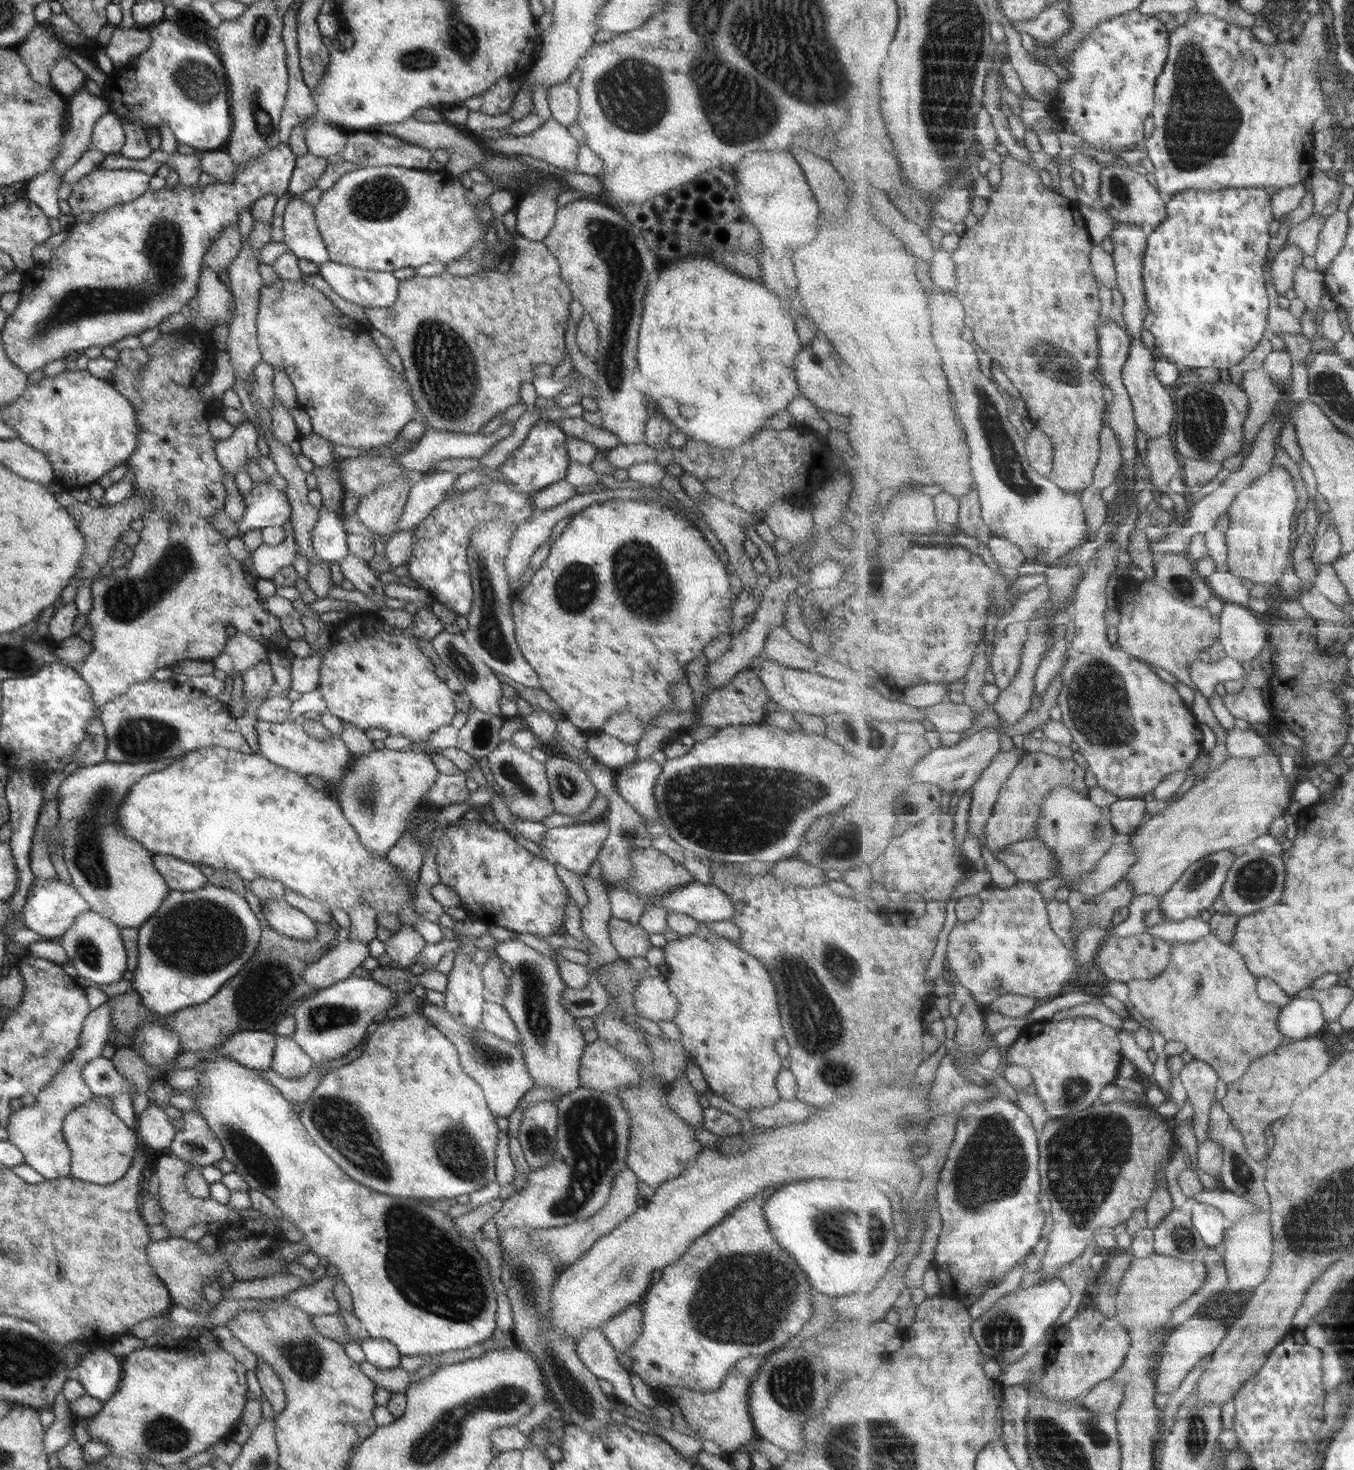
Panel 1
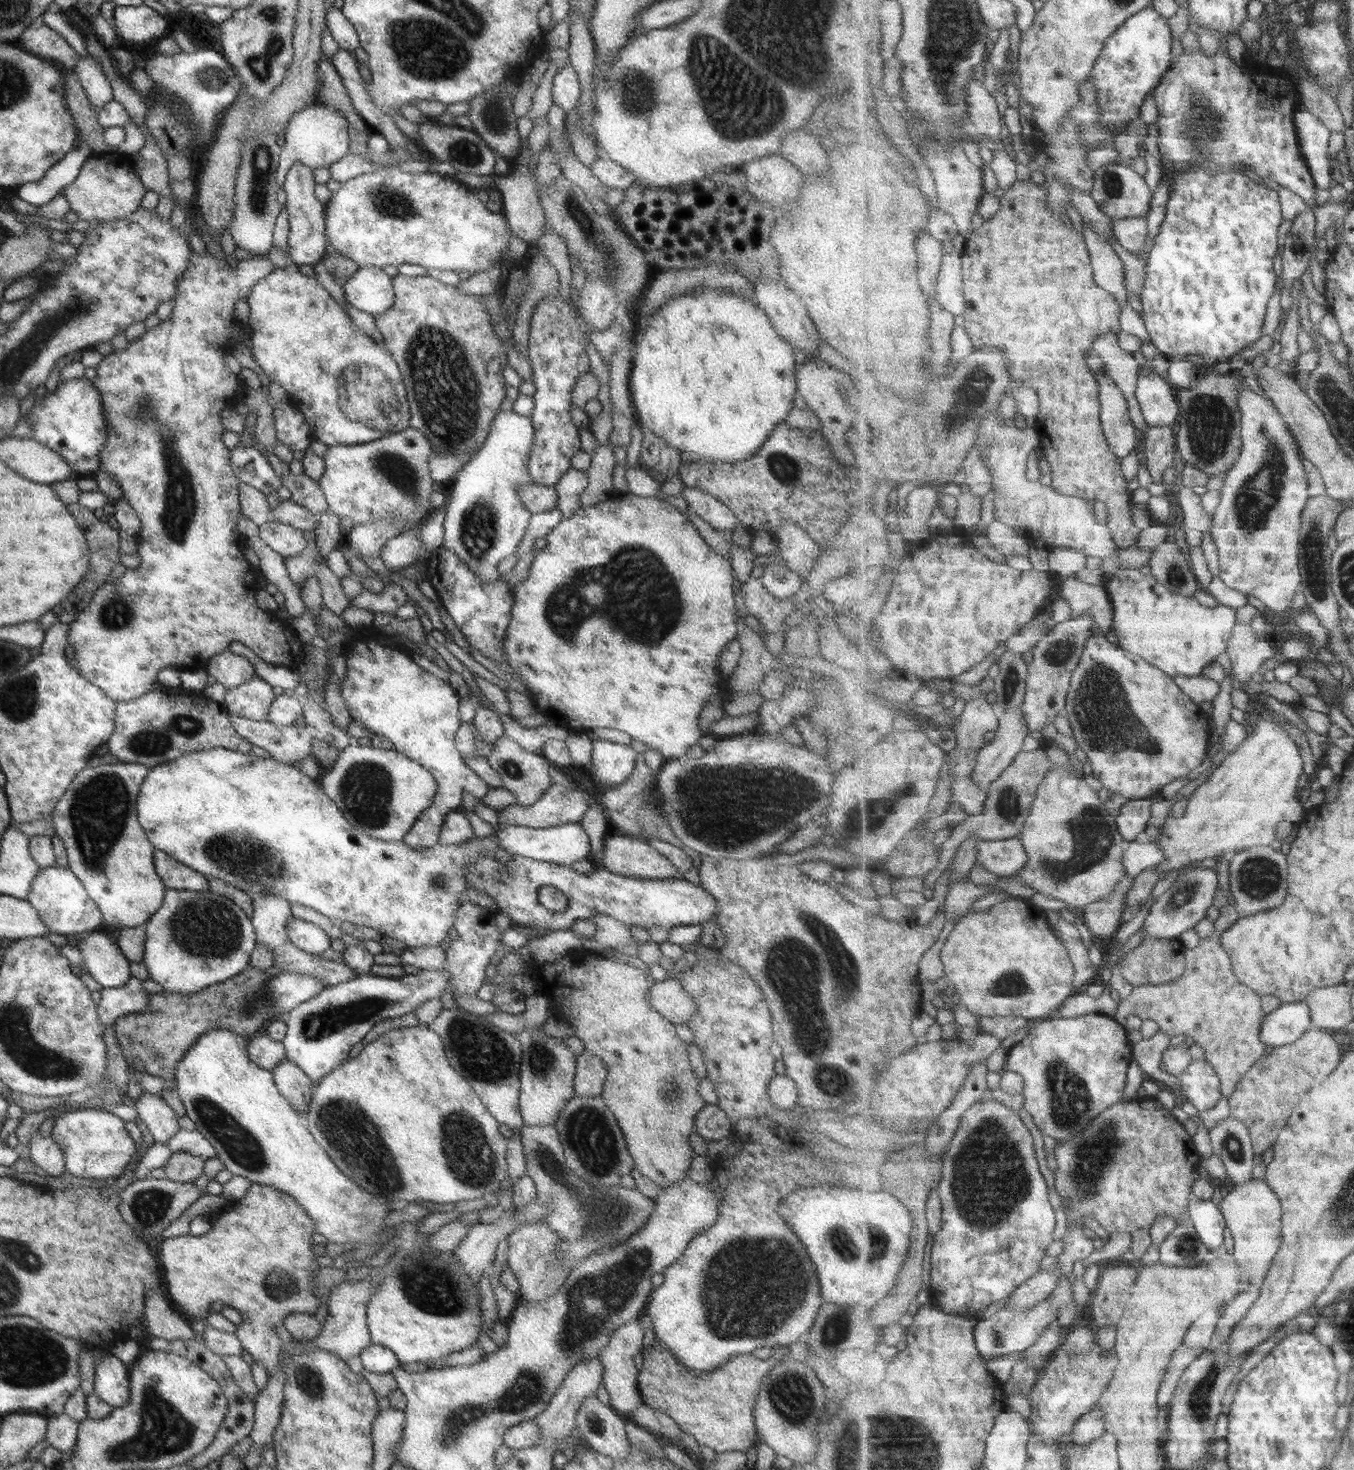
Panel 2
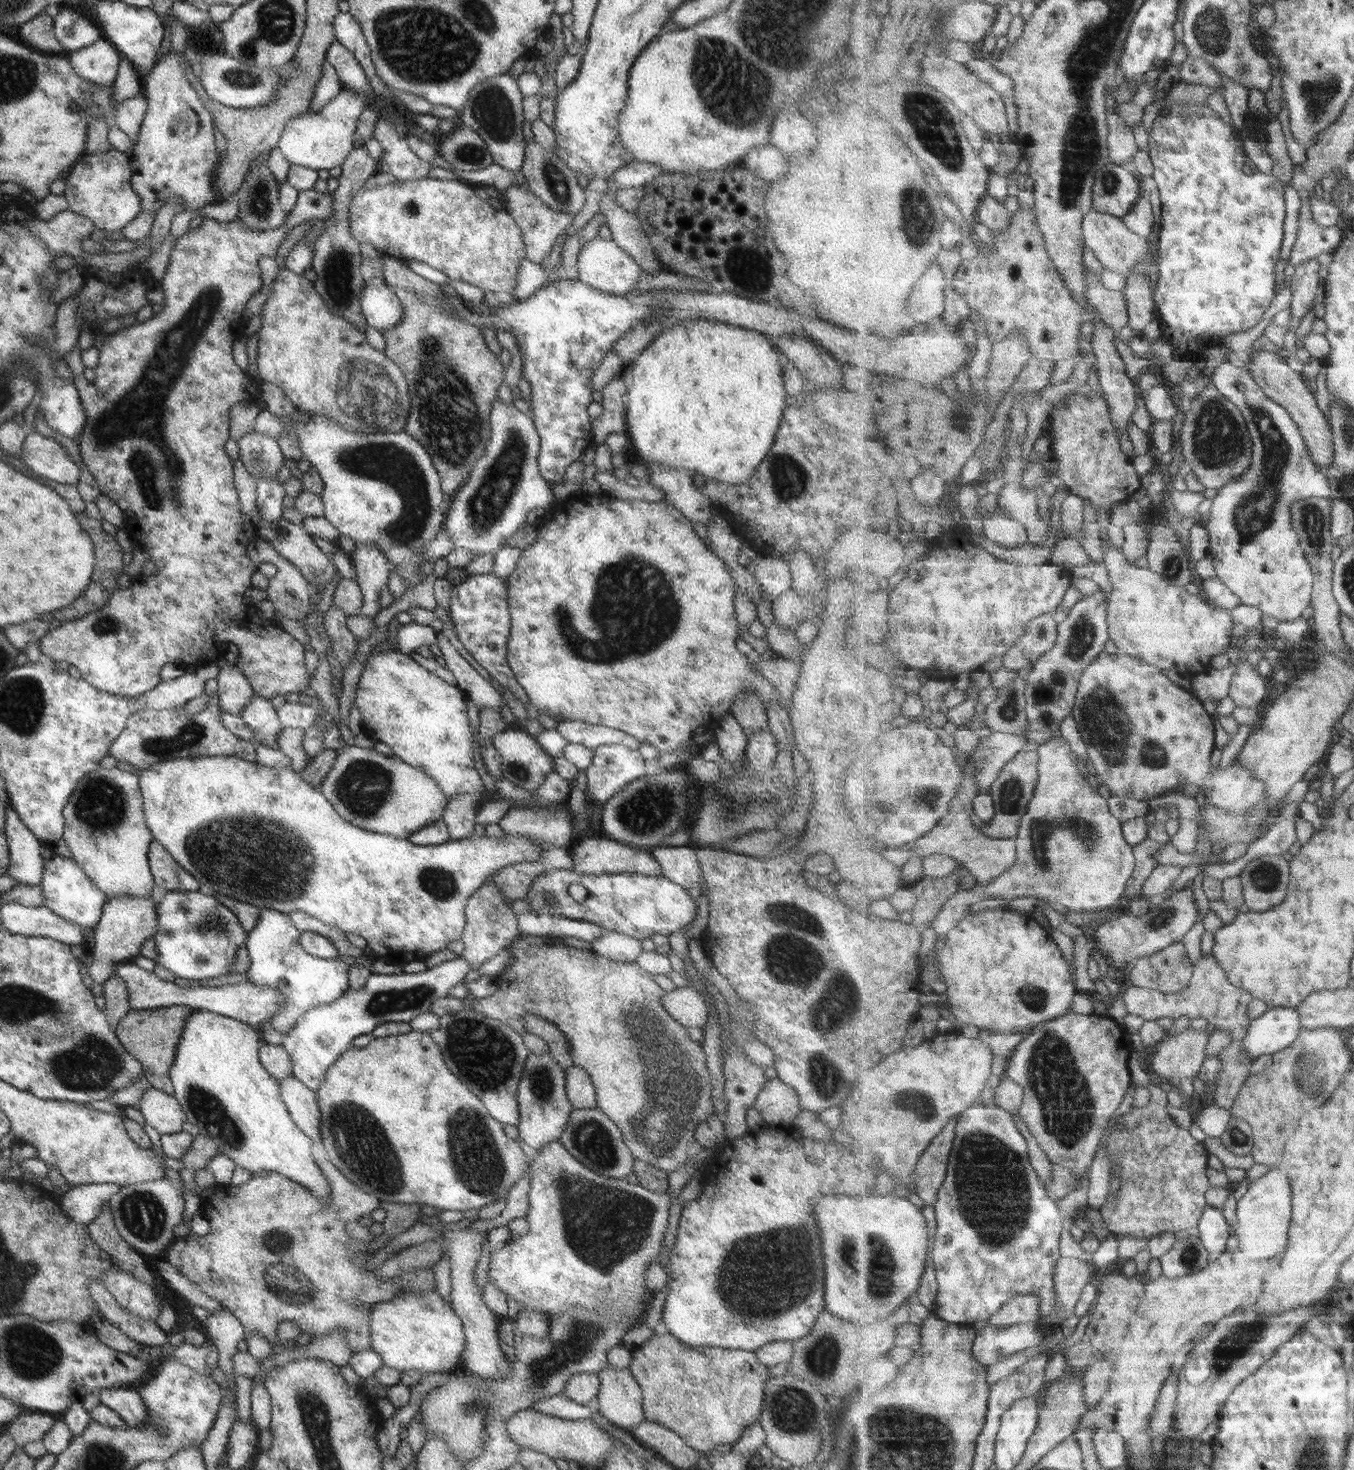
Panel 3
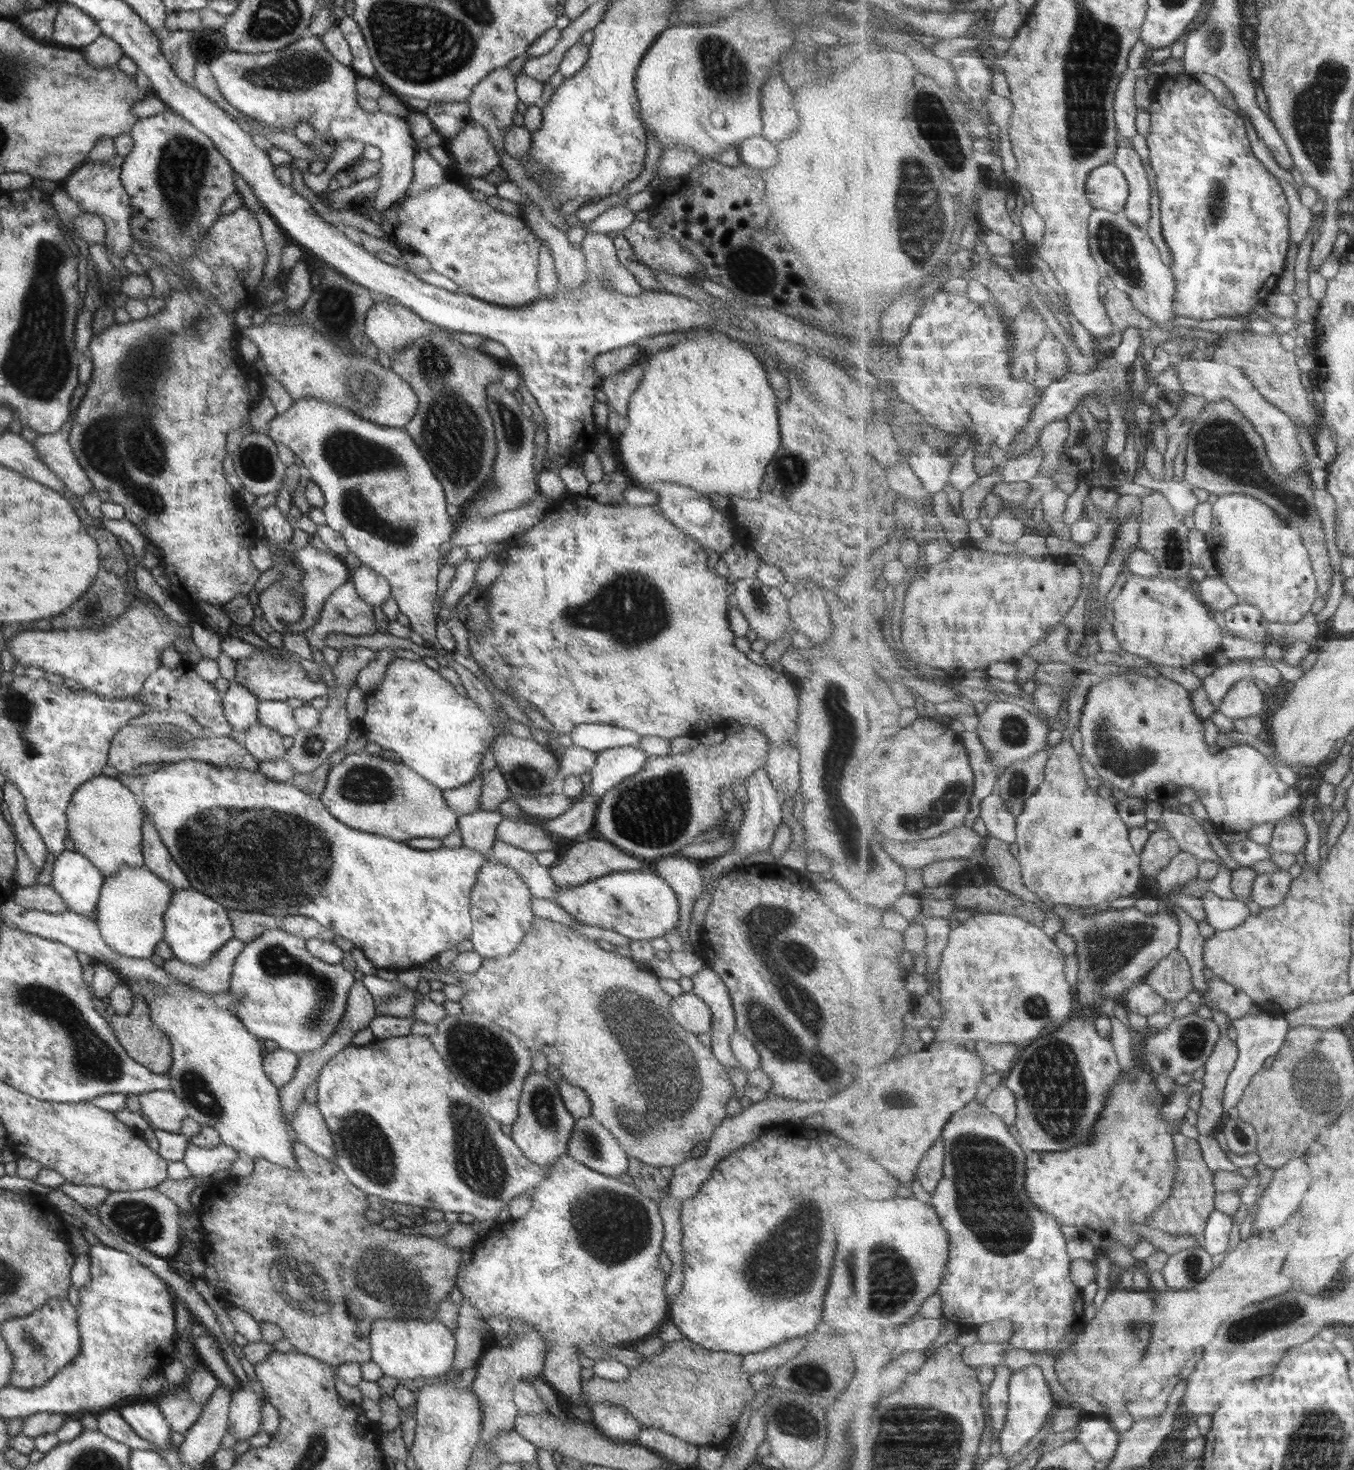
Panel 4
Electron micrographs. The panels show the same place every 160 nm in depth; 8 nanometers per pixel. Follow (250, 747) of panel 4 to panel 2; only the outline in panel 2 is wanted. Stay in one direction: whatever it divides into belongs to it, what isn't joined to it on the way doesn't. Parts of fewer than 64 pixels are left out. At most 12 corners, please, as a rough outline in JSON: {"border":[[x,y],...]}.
{"border":[[253,675],[227,688],[229,715],[268,720],[272,687]]}

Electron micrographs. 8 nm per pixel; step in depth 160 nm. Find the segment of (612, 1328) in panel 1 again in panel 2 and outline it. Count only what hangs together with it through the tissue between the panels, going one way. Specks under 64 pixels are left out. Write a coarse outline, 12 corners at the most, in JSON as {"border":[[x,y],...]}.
{"border":[[643,1318],[613,1331],[598,1354],[608,1406],[621,1418],[642,1404],[631,1360]]}

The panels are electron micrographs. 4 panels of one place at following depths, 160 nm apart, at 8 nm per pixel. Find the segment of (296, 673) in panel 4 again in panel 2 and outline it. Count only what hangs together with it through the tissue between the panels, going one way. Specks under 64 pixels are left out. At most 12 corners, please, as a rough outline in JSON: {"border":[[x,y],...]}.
{"border":[[191,250],[169,316],[90,386],[141,562],[74,614],[115,702],[241,642],[255,604],[220,412],[233,306],[273,267]]}

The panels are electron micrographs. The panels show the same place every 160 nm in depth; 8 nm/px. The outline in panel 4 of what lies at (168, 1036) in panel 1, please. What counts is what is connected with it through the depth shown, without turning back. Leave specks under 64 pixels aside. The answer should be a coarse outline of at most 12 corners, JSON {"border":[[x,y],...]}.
{"border":[[173,891],[162,939],[189,966],[233,937],[226,909]]}

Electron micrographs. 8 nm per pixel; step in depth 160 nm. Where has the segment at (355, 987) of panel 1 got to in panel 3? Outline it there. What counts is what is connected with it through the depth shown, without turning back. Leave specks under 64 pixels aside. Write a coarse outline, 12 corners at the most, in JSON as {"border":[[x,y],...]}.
{"border":[[461,956],[365,985],[296,1018],[280,1043],[316,1091],[355,1037],[408,1023],[472,977]]}

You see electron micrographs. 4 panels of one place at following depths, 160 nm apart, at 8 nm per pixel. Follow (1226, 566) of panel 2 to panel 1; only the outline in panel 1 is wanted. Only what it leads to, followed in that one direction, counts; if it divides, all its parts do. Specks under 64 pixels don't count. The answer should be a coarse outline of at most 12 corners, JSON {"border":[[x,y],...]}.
{"border":[[1277,463],[1226,513],[1226,570],[1278,584],[1299,494]]}

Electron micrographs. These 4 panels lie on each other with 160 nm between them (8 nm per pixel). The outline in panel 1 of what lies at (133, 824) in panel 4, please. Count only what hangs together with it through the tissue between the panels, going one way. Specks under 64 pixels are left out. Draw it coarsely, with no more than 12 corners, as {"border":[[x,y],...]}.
{"border":[[99,762],[57,787],[73,888],[138,928],[169,887],[118,810],[153,762]]}

